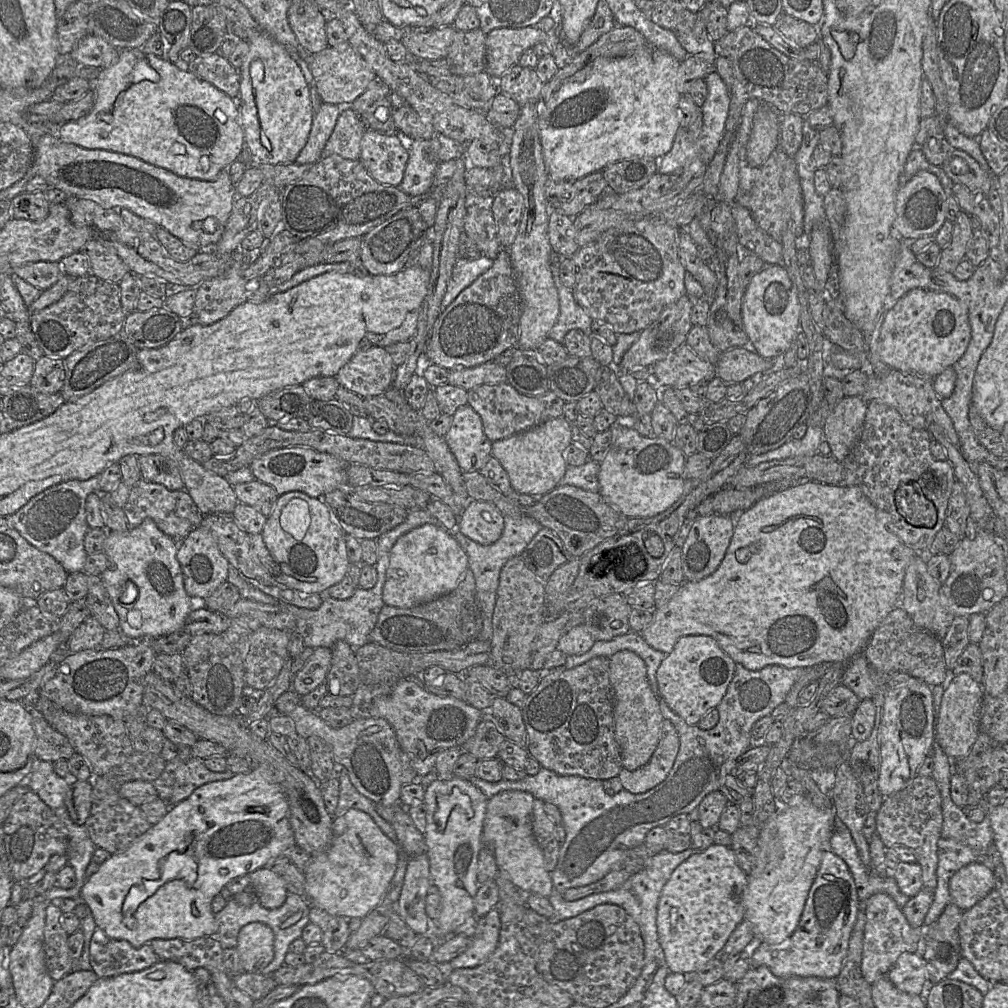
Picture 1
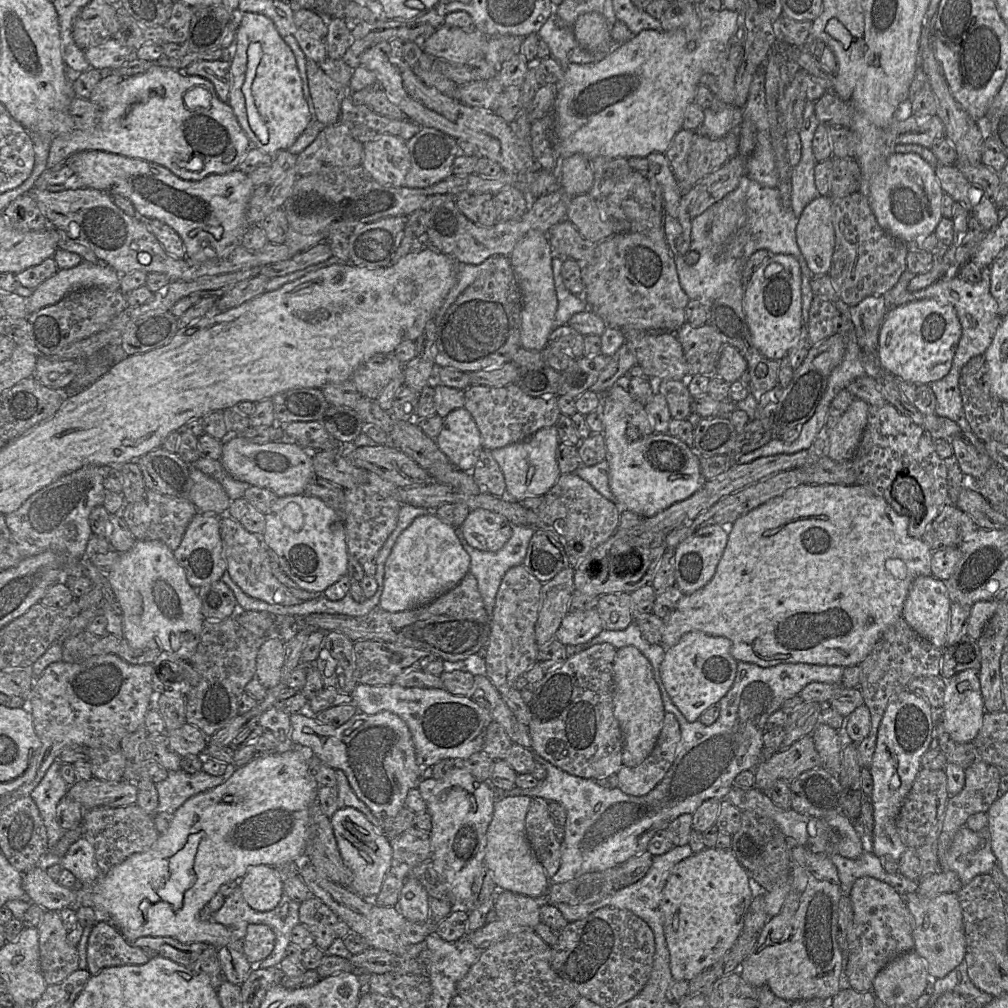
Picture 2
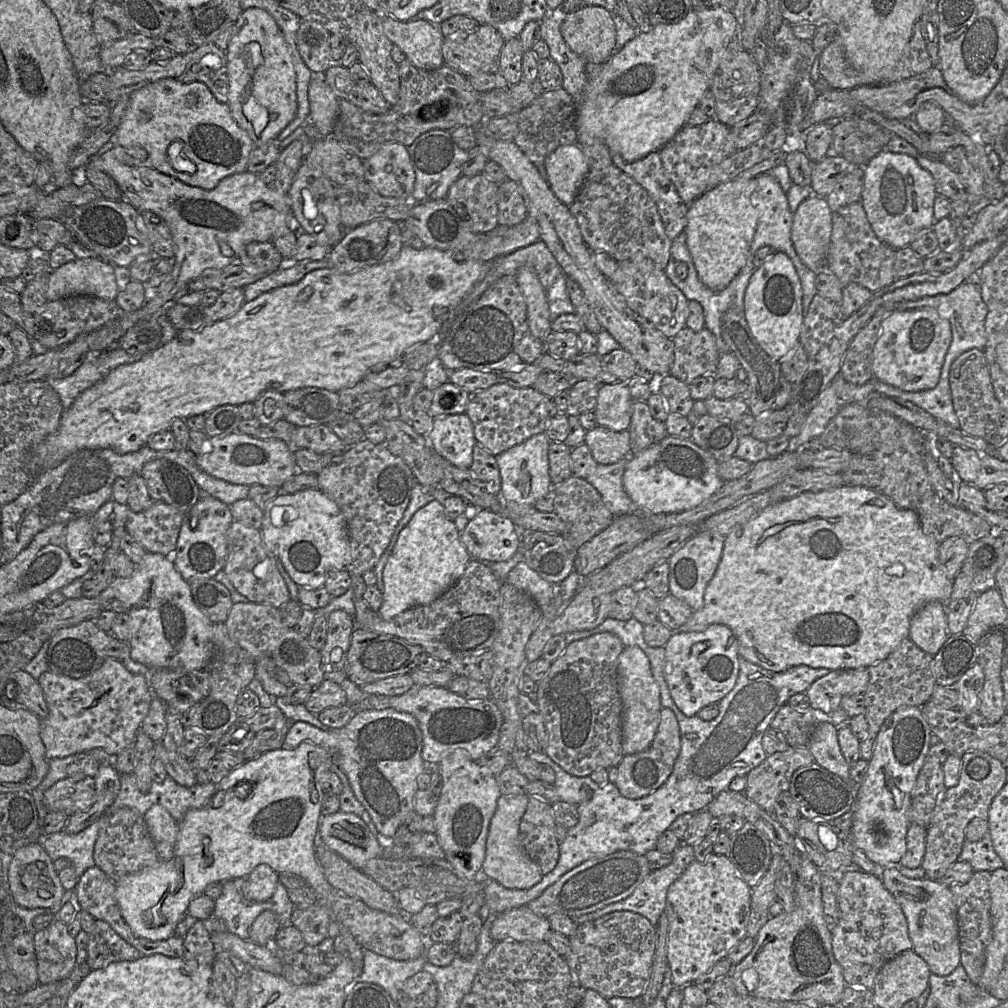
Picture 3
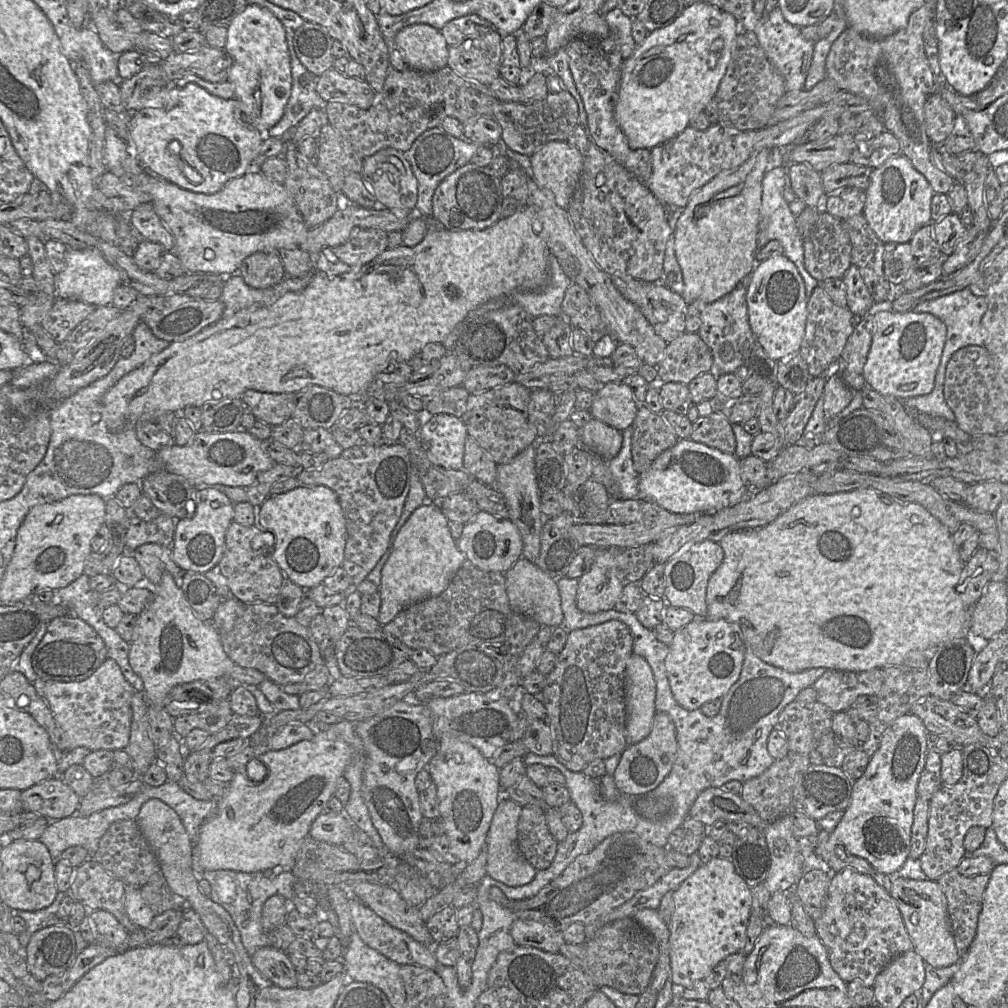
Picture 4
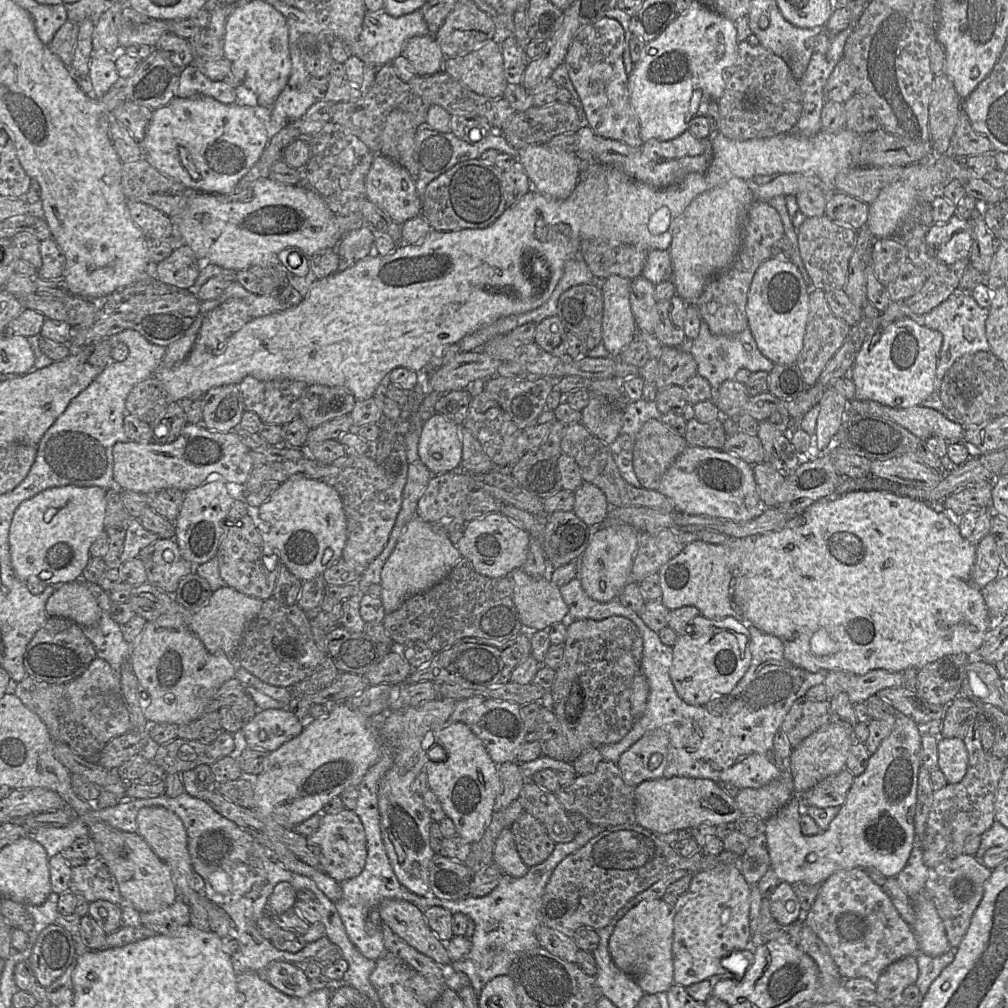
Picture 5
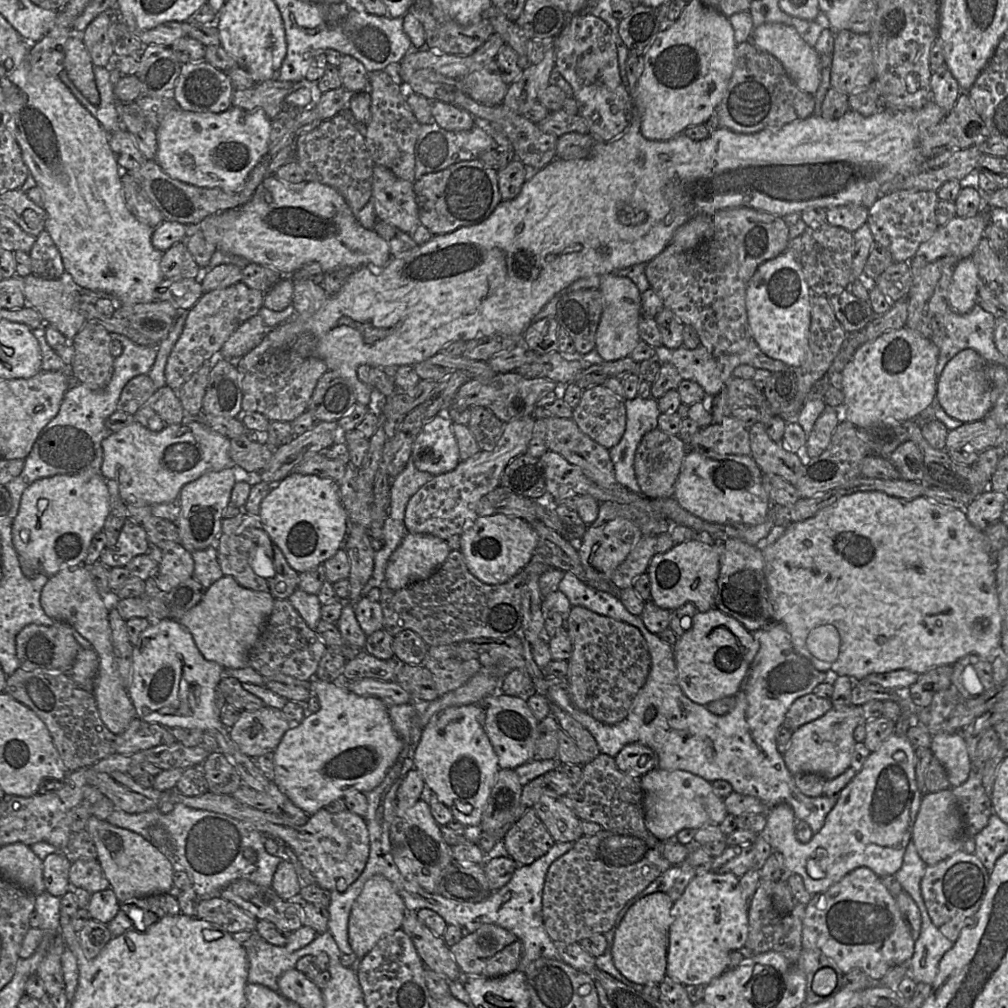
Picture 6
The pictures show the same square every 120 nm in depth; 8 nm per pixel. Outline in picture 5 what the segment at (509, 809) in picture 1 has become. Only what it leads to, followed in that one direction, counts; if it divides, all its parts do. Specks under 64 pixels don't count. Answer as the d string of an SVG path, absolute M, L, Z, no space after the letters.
M510 827L503 829L495 842L493 863L501 869L503 874L515 878L525 876L529 870L518 854Z

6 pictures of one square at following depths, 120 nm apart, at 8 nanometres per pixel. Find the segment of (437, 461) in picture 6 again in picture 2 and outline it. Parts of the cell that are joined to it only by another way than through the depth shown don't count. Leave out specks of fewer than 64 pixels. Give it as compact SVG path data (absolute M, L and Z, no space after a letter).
M463 407L451 411L445 418L435 442L458 469L470 472L483 449L481 434L471 416Z

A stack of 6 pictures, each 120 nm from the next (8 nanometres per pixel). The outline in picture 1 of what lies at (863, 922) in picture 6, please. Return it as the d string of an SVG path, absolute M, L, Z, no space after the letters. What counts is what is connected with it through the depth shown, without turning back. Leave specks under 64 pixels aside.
M877 893L869 897L866 901L864 912L866 923L861 972L864 979L869 984L873 984L877 979L888 973L902 953L916 952L921 937L924 937L926 940L926 928L929 925L911 926L904 916L902 909L885 893Z

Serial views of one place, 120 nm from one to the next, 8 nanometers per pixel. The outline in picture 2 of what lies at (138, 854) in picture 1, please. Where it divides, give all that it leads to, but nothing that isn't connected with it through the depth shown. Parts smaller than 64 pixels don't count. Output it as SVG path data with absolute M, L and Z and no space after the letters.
M295 746L293 749L276 753L266 757L256 759L245 766L237 768L234 773L222 784L199 793L180 806L172 816L170 825L166 832L159 835L154 845L146 852L135 853L122 863L116 865L107 875L102 876L97 881L80 889L66 888L48 876L45 870L34 867L30 871L22 874L22 888L30 897L30 902L39 905L43 909L59 912L71 904L81 904L91 907L98 912L101 919L111 922L123 937L132 943L140 937L170 937L181 943L202 942L207 943L217 949L227 946L234 941L233 935L224 925L214 921L200 919L201 910L208 904L213 896L218 893L219 888L227 882L241 880L250 867L256 865L277 866L286 862L301 860L305 855L308 842L308 823L310 818L310 808L317 801L319 784L311 774L310 760L313 756L311 750L303 746Z

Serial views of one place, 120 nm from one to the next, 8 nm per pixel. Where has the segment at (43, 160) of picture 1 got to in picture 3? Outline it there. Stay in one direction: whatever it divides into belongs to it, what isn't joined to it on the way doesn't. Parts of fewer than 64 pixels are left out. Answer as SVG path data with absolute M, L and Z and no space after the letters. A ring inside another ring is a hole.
M113 148L103 153L98 153L87 165L107 173L120 188L123 199L138 211L150 211L161 217L167 223L175 244L173 268L167 278L157 288L149 290L149 296L140 309L130 312L128 315L126 313L120 313L115 320L88 333L86 340L90 350L104 351L111 347L119 347L118 341L128 329L140 321L158 319L161 315L165 315L168 306L182 296L181 292L188 292L185 291L187 290L188 283L199 277L202 272L207 269L221 269L237 261L239 262L241 251L250 242L271 241L274 233L279 228L288 227L292 232L296 233L298 222L292 213L288 195L279 193L265 184L256 174L246 170L226 176L213 189L205 190L187 185L154 168L123 164L113 156ZM220 242L224 242L232 250L231 256L223 254Z

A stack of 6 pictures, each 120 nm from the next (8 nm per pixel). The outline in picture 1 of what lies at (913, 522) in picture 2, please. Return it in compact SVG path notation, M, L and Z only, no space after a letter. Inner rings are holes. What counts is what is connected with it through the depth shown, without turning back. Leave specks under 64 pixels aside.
M882 402L867 403L864 425L856 444L842 462L843 480L838 485L856 485L885 516L888 528L916 553L929 551L936 534L945 526L948 501L956 478L950 462L937 460L931 453L932 436L928 430L915 429L907 424L898 411ZM925 472L932 472L938 479L936 489L921 486L925 496L937 510L937 522L931 527L914 526L898 512L895 492L902 484L919 480Z

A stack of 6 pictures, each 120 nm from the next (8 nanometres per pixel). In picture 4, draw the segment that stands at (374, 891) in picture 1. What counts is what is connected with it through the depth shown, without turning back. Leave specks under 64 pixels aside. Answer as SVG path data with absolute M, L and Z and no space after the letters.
M321 813L313 821L308 837L336 846L342 846L348 840L354 827L344 813Z

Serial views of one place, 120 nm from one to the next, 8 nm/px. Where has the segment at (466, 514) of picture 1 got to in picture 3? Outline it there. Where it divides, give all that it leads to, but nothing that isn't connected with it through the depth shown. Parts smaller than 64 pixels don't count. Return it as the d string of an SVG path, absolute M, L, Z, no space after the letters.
M471 509L471 518L460 540L472 559L501 562L519 549L520 532L506 516L486 509Z

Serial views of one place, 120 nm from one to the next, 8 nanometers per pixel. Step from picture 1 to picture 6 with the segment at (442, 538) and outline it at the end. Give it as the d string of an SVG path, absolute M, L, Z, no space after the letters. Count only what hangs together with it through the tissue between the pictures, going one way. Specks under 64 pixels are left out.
M409 533L390 556L385 583L392 590L430 577L451 552L446 540L430 534Z

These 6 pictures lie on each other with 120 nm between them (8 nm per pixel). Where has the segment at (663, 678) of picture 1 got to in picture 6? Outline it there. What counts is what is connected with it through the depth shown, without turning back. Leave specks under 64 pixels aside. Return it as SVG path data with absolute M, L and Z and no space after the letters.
M715 607L705 612L698 611L692 617L690 628L673 645L678 684L690 700L701 705L725 696L735 696L758 649L759 642L754 634L735 618Z

